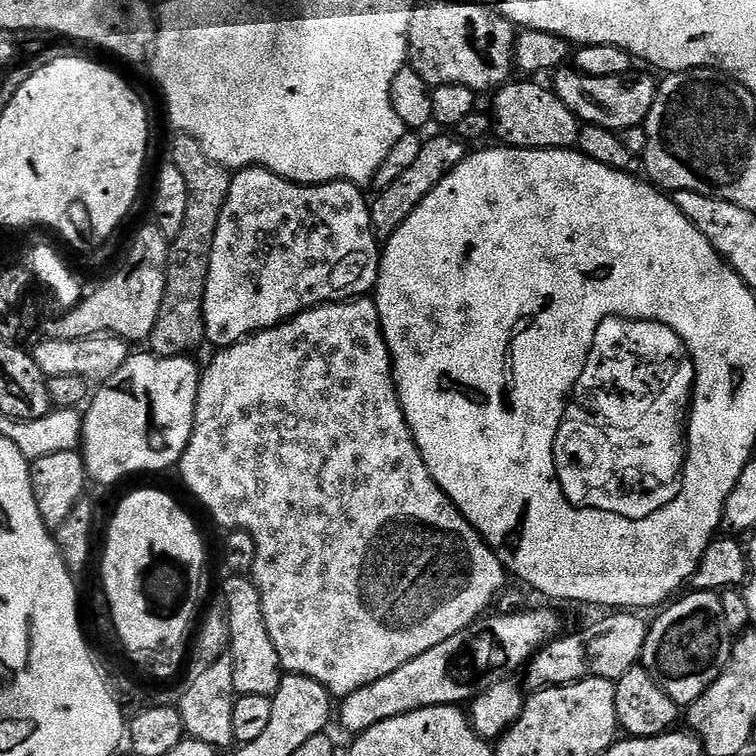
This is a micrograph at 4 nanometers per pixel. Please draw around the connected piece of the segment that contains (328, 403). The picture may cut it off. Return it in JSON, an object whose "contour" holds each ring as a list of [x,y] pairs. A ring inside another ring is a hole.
{"contour":[[[375,299],[319,304],[275,328],[256,332],[229,348],[219,349],[215,355],[208,365],[203,365],[200,373],[194,430],[179,462],[178,473],[185,486],[196,495],[197,502],[224,530],[248,532],[254,538],[258,558],[254,558],[250,579],[260,591],[262,618],[266,618],[270,642],[274,642],[274,650],[278,650],[280,667],[285,673],[314,678],[314,682],[322,682],[333,697],[343,698],[354,694],[354,690],[362,690],[362,686],[370,686],[370,682],[378,682],[378,678],[386,678],[386,674],[394,674],[398,666],[406,666],[410,658],[426,654],[426,650],[446,642],[446,638],[454,638],[454,634],[475,624],[491,609],[488,607],[492,599],[504,588],[506,569],[492,547],[457,510],[438,482],[434,482],[418,450],[396,393],[392,355],[384,341]]]}

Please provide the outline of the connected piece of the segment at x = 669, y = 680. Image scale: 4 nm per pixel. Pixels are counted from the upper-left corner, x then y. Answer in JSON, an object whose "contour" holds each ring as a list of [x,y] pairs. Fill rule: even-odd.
{"contour":[[[692,590],[689,593],[689,596],[681,595],[675,602],[669,603],[663,609],[665,612],[656,621],[654,619],[651,621],[642,657],[643,667],[660,681],[662,690],[670,694],[674,703],[681,706],[692,704],[698,698],[702,698],[706,690],[710,690],[710,686],[730,662],[734,643],[734,633],[729,630],[726,622],[723,599],[715,592]]]}

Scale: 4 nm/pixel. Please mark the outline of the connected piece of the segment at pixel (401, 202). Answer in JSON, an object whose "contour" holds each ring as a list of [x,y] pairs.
{"contour":[[[451,134],[440,135],[444,136],[427,137],[422,146],[422,154],[418,154],[416,161],[391,186],[386,186],[386,190],[376,192],[371,197],[370,222],[377,240],[388,241],[398,230],[398,226],[402,226],[402,222],[406,222],[406,218],[410,218],[410,214],[414,214],[414,210],[422,206],[430,190],[434,190],[434,186],[438,186],[438,182],[442,182],[442,178],[446,178],[446,174],[450,174],[454,166],[464,161],[466,145]]]}

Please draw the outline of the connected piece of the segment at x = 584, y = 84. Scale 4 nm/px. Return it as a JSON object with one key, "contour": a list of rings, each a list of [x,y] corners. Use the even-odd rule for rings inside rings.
{"contour":[[[565,66],[555,73],[554,91],[584,124],[602,126],[609,128],[611,132],[621,133],[626,128],[641,127],[647,121],[650,110],[654,106],[658,87],[657,77],[638,72],[626,76],[594,78],[582,75],[575,67]]]}

